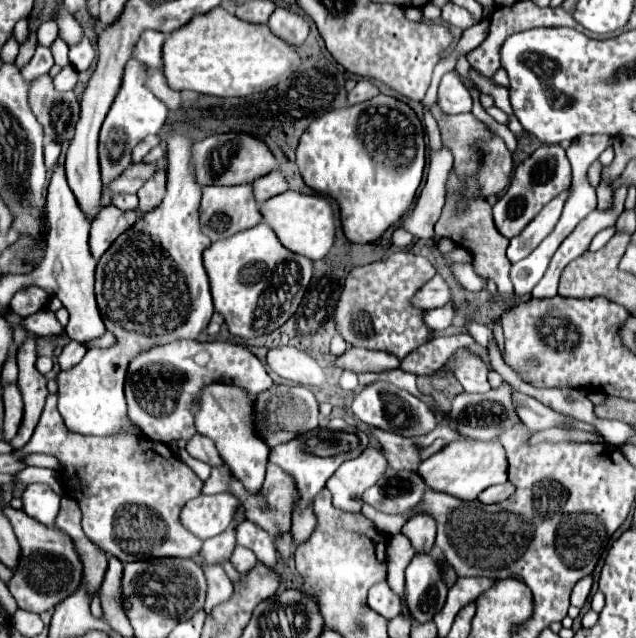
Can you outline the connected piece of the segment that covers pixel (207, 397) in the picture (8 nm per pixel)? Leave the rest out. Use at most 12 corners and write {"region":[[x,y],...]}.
{"region":[[209,385],[197,431],[217,445],[249,495],[259,495],[269,449],[251,395]]}

